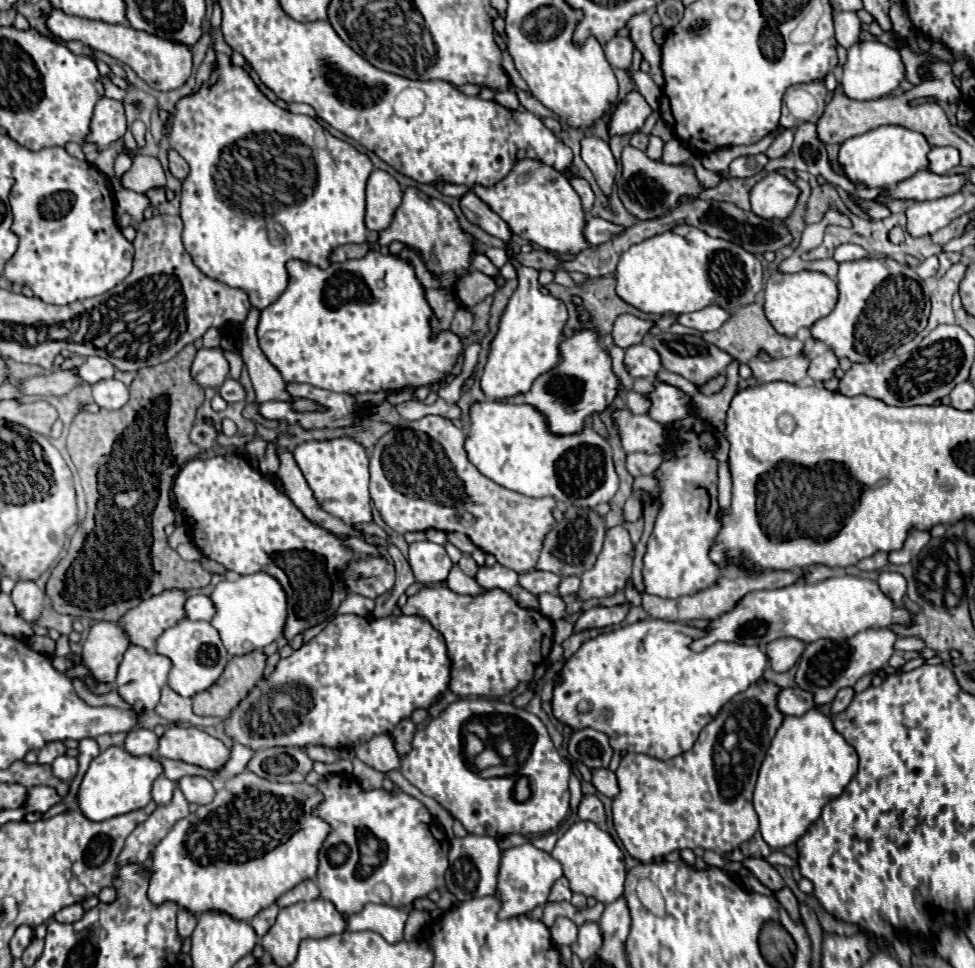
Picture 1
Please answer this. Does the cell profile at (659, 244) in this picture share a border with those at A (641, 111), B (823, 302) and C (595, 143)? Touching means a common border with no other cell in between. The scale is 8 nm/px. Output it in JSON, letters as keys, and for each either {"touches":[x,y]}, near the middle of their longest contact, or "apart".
{"A":"apart","B":{"touches":[763,284]},"C":"apart"}

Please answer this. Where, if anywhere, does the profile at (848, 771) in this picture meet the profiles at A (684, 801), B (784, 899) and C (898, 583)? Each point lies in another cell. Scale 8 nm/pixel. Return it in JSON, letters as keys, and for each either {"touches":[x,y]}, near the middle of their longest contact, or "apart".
{"A":{"touches":[757,775]},"B":"apart","C":"apart"}

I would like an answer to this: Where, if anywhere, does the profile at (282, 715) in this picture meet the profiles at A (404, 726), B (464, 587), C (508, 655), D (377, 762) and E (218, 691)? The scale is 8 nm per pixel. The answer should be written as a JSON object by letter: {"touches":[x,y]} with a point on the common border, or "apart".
{"A":{"touches":[398,722]},"B":"apart","C":{"touches":[442,637]},"D":{"touches":[369,738]},"E":{"touches":[243,699]}}

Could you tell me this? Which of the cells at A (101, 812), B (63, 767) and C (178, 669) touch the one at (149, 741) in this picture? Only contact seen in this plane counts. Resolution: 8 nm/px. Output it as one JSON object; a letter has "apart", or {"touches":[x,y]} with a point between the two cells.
{"A":{"touches":[136,756]},"B":"apart","C":"apart"}

